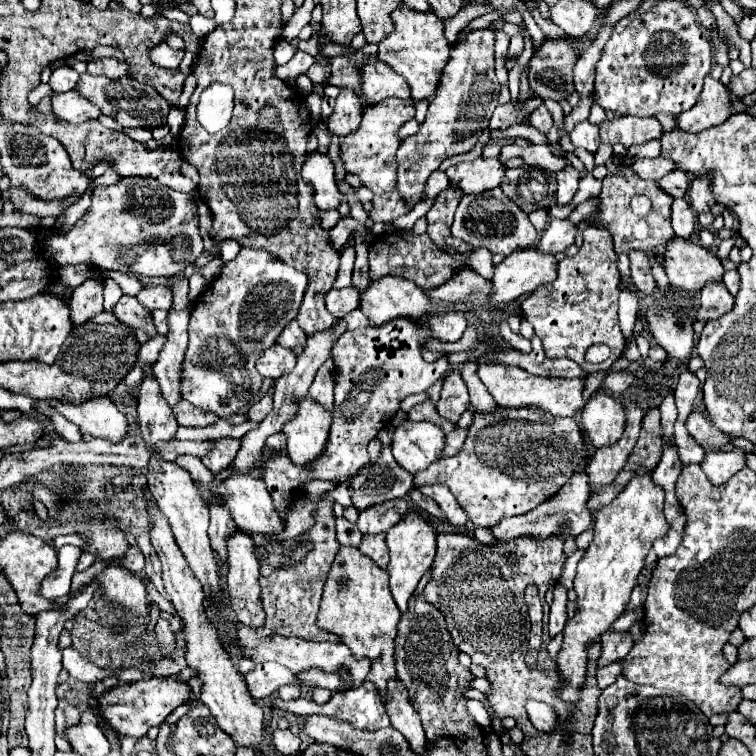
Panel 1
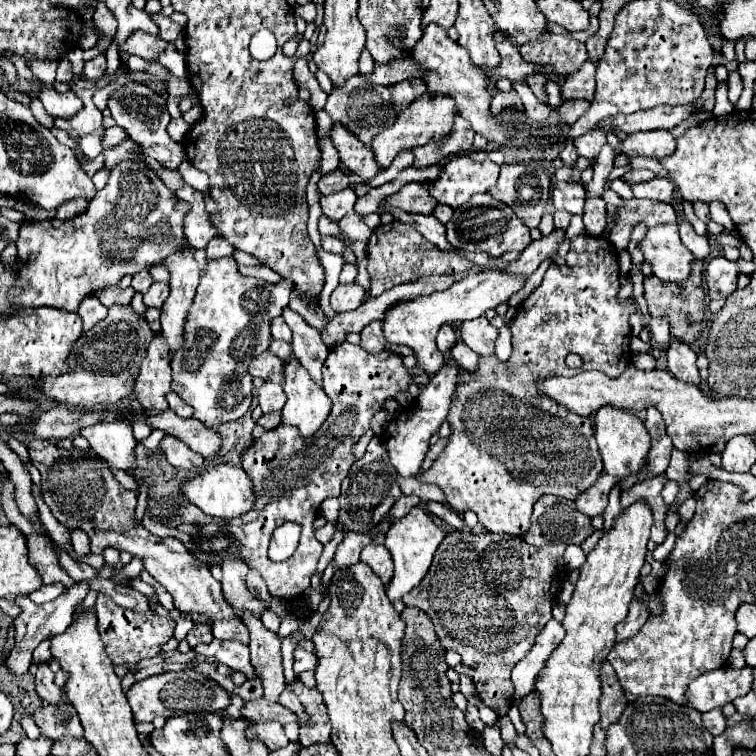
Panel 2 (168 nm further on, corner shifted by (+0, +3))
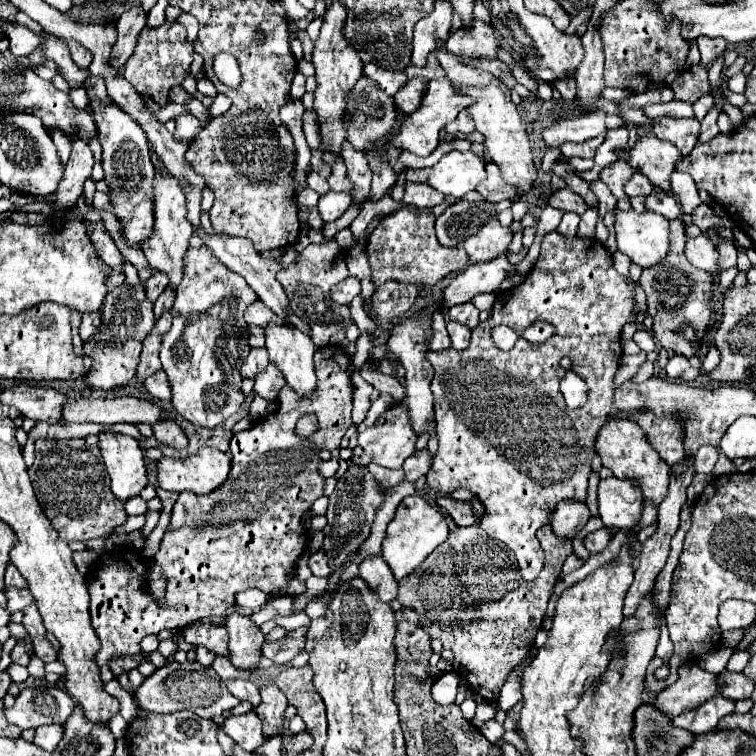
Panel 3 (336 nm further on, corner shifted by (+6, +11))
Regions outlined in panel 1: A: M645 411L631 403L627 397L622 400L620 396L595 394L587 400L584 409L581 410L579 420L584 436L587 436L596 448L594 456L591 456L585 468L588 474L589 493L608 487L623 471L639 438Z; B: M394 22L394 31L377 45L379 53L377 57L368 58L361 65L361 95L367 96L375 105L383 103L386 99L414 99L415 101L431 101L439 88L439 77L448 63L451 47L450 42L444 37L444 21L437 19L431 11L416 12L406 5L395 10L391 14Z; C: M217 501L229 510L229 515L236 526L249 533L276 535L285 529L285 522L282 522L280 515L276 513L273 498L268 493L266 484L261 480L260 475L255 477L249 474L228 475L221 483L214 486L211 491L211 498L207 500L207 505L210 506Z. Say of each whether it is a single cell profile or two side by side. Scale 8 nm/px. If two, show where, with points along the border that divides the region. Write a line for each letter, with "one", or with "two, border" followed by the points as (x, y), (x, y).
A: two, border (624, 400), (626, 422), (623, 433), (613, 443), (596, 449)
B: two, border (376, 57), (385, 61), (403, 77), (410, 89), (411, 96)
C: one

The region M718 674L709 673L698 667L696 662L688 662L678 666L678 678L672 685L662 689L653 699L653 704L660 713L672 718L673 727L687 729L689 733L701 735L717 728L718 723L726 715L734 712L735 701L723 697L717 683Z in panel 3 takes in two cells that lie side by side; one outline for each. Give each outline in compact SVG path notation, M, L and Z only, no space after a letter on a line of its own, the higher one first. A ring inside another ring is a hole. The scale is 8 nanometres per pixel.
M687 661L678 666L677 680L653 699L654 707L671 718L696 709L704 701L720 694L717 679L718 674L709 673L698 667L696 662Z
M722 694L714 695L696 709L686 711L672 718L672 725L680 729L685 728L694 736L708 733L716 729L718 723L726 715L735 713L734 703L735 701L723 697Z

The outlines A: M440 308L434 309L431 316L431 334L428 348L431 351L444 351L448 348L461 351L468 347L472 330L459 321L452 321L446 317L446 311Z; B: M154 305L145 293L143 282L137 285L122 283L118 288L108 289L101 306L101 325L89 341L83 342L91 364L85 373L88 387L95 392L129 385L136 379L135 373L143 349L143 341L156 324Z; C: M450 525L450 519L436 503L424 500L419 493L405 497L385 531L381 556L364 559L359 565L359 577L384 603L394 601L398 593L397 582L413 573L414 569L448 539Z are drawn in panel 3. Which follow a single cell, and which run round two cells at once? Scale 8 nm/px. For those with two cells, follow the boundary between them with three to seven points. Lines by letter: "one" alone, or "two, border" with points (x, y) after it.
A: two, border (448, 319), (446, 321), (446, 329), (451, 347)
B: one
C: two, border (381, 555), (389, 569), (396, 582)

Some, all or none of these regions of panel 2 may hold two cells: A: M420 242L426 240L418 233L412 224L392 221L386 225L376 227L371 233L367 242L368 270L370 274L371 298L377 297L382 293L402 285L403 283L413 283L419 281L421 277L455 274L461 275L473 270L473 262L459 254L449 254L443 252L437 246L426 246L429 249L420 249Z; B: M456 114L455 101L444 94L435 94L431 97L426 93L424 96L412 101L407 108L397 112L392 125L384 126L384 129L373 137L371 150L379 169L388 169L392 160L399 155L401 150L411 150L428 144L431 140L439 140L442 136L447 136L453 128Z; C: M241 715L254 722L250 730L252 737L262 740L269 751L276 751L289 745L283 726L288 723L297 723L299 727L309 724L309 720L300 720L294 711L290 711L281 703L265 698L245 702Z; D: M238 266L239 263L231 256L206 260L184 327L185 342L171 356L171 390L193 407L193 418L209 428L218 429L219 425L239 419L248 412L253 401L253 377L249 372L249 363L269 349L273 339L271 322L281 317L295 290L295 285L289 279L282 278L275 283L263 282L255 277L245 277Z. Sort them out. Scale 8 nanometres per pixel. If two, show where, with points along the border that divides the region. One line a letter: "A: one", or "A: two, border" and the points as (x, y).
A: one
B: one
C: two, border (254, 723), (276, 721), (283, 725)
D: one

